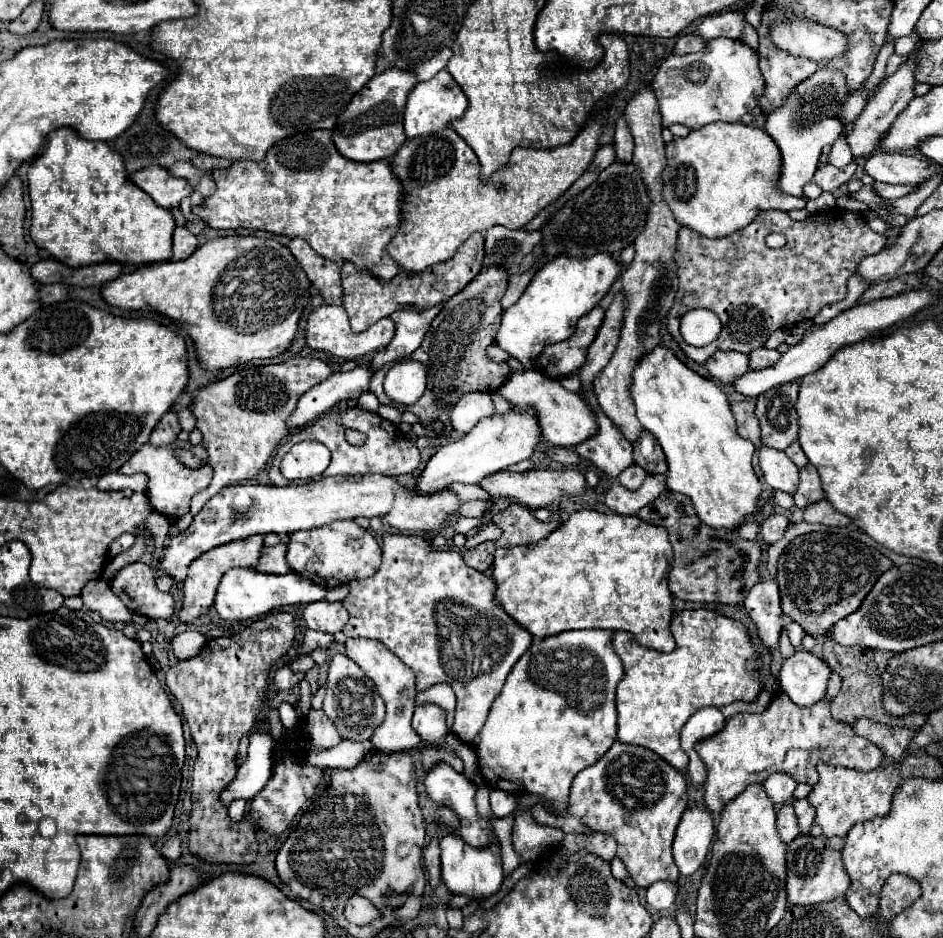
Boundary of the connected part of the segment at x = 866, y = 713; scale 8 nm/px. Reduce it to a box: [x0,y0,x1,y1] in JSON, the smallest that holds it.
[824,635,926,729]

